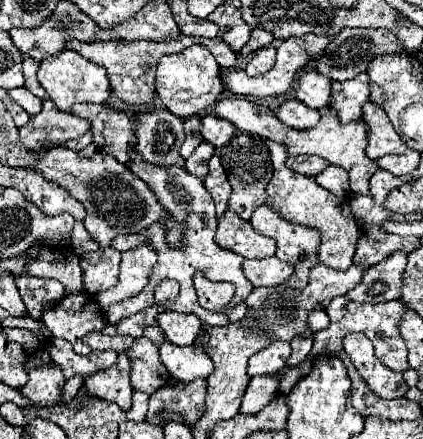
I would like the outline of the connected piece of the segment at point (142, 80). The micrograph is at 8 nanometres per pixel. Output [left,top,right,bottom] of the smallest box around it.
[66,36,236,106]

